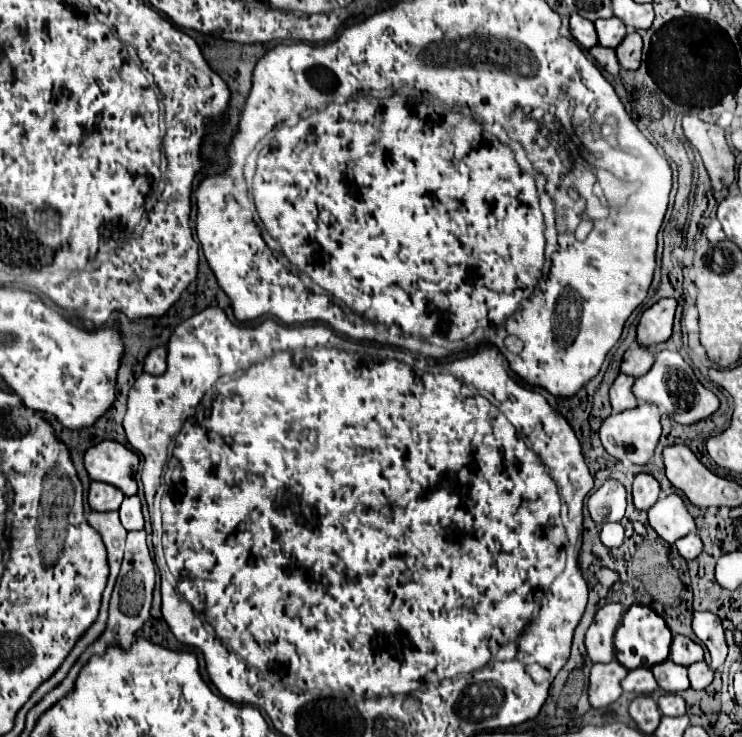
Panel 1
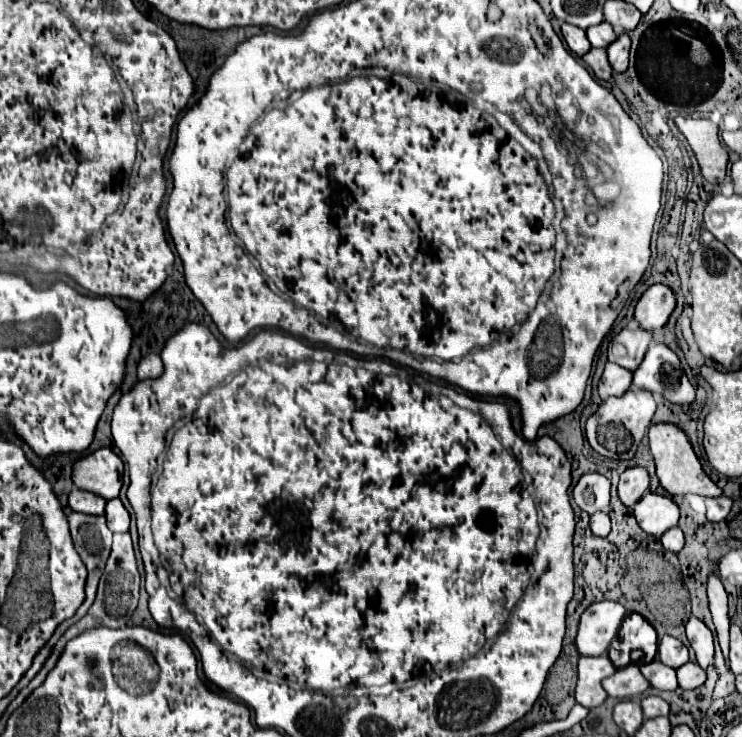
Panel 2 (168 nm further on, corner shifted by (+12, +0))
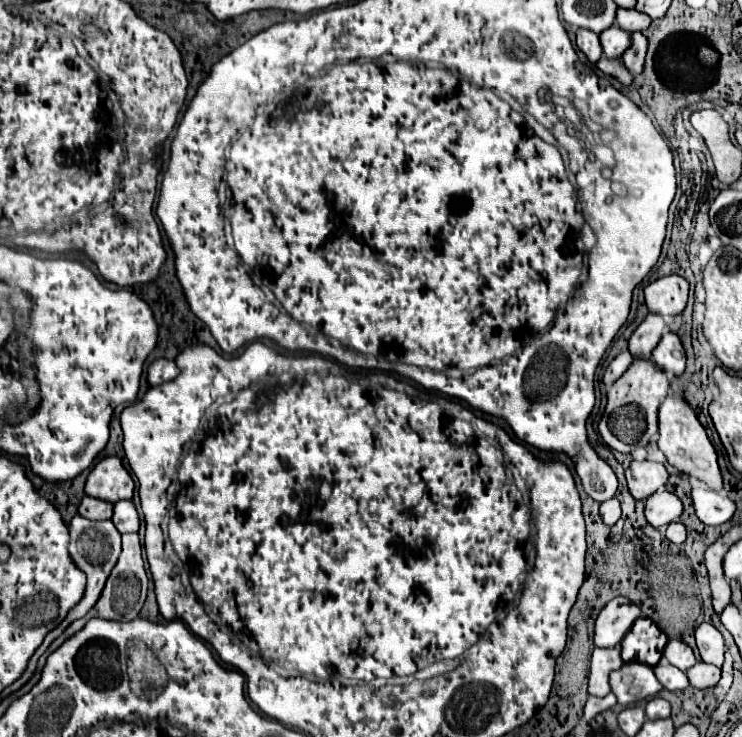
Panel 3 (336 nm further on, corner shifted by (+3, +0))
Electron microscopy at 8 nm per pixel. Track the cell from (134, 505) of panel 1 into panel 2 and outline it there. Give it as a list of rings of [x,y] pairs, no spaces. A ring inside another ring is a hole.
[[[110,499],[106,503],[104,517],[106,517],[106,525],[108,525],[108,529],[112,533],[124,533],[130,527],[130,515],[124,509],[124,505],[122,505],[120,499]]]

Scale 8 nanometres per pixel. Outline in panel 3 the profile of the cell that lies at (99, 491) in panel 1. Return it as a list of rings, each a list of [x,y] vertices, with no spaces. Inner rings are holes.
[[[89,495],[83,497],[81,505],[79,505],[79,515],[99,521],[99,519],[111,519],[113,515],[113,503],[107,503],[103,499],[93,499]]]

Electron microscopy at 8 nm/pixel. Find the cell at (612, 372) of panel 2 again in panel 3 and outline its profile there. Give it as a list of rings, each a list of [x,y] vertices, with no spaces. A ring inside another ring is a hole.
[[[629,351],[619,353],[619,355],[609,363],[609,367],[607,367],[607,371],[605,371],[605,377],[603,377],[605,387],[611,387],[611,385],[631,367],[631,363],[633,363],[633,357],[631,357]]]

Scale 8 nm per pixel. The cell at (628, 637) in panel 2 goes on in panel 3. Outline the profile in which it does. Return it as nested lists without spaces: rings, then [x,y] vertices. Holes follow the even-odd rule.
[[[637,619],[621,641],[621,657],[625,663],[639,661],[653,667],[659,663],[665,643],[665,633],[651,619]]]

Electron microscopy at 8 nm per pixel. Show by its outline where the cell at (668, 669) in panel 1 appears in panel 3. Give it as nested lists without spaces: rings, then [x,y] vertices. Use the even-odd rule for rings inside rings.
[[[665,657],[653,667],[653,671],[655,671],[657,679],[661,681],[661,685],[665,689],[669,689],[669,691],[681,691],[681,689],[685,689],[689,685],[687,675],[681,669],[669,665],[669,661],[665,661]]]

